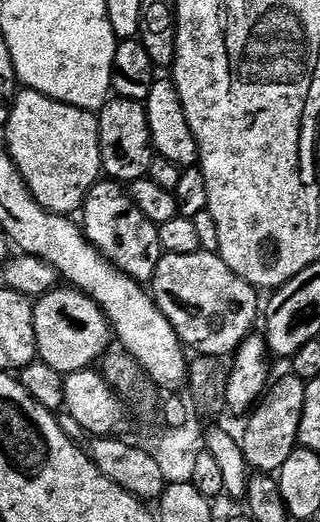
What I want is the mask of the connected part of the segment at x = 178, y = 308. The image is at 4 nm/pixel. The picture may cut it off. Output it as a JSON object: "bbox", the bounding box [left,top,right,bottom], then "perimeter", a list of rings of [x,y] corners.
{"bbox":[151,248,259,359],"perimeter":[[[202,248],[187,256],[162,253],[153,273],[151,297],[190,351],[220,359],[221,354],[232,355],[254,329],[253,321],[259,318],[259,294],[227,268],[220,254],[208,254],[207,250]]]}

